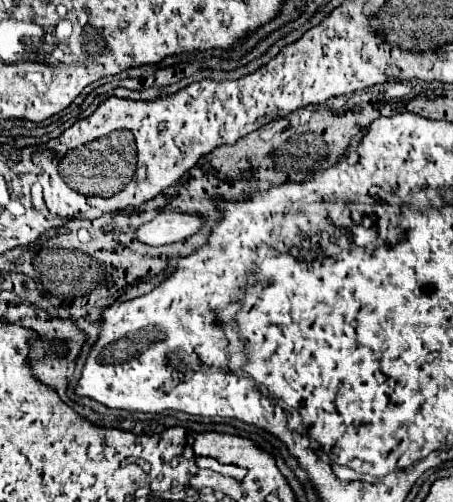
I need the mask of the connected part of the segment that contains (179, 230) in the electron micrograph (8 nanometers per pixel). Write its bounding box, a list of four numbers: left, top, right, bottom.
[136,212,204,246]

